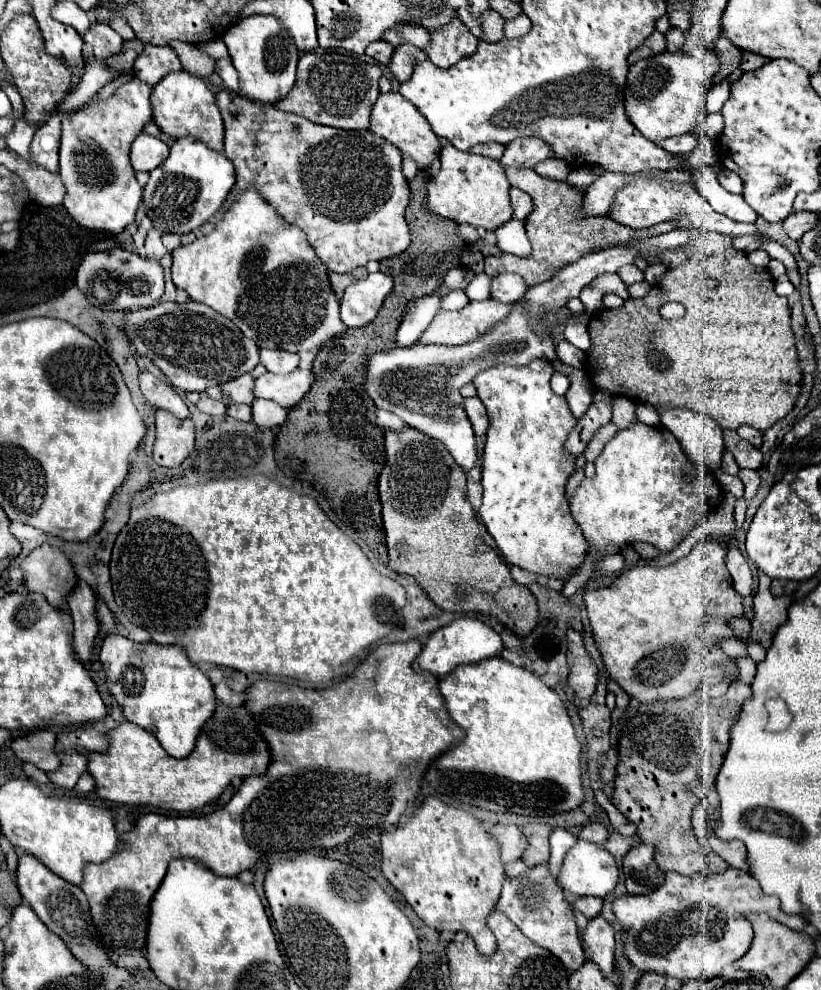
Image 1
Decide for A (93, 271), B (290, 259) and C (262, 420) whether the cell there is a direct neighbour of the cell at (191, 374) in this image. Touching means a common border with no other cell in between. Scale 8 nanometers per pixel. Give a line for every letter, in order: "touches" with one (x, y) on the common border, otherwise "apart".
A: touches (143, 307)
B: touches (229, 319)
C: apart

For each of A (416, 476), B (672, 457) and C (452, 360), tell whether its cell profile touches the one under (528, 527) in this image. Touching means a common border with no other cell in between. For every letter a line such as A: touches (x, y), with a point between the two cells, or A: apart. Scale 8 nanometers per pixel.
A: touches (502, 557)
B: touches (578, 524)
C: touches (513, 365)

